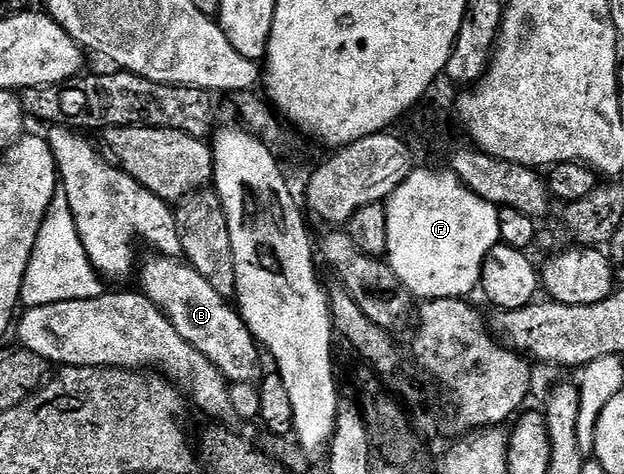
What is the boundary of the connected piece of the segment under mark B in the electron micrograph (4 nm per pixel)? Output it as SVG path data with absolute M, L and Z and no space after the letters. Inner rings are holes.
M159 253L149 256L138 267L139 290L163 309L185 341L200 348L215 363L229 384L255 384L255 379L260 375L262 351L251 329L244 324L239 310L229 300L223 299L218 289L214 289L214 285L210 285L210 281L206 281L206 277L202 277L202 273L198 273L187 262Z

